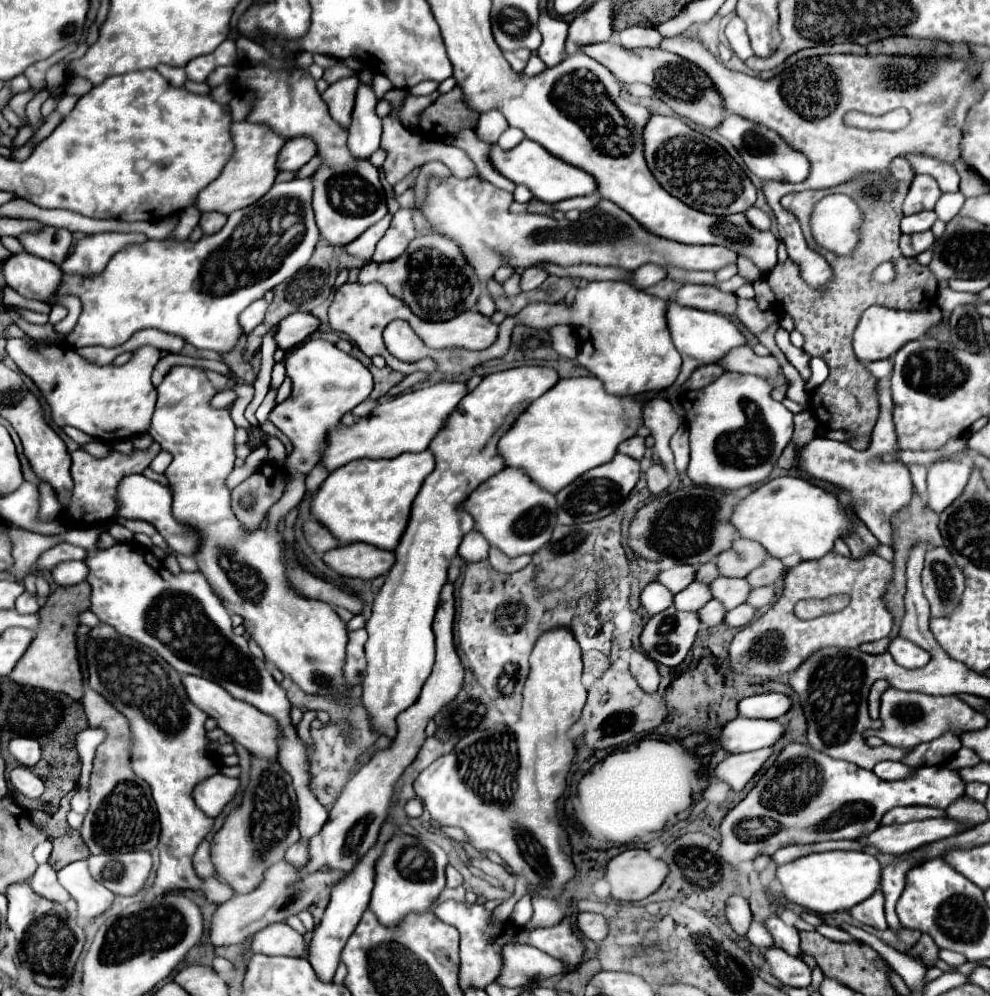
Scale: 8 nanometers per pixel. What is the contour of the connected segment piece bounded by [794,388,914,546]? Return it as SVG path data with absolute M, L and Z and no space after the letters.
M878 388L878 398L880 398L880 418L874 426L872 444L866 452L850 452L848 444L834 442L828 438L814 438L812 442L800 448L800 452L796 454L794 466L814 478L828 480L840 486L848 494L848 498L854 502L858 518L868 526L868 530L878 538L878 542L892 546L892 516L910 504L914 486L910 480L910 472L904 464L900 462L884 464L878 460L880 454L898 450L896 432L892 424L892 398L882 388Z

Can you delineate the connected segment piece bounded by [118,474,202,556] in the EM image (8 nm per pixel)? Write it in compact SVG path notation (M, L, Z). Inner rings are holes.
M136 474L136 476L126 476L124 482L120 482L120 488L118 488L118 500L120 500L120 508L118 508L118 516L120 518L140 518L140 520L146 520L150 522L166 540L166 544L178 552L178 554L184 554L184 556L194 556L198 552L198 546L202 546L202 536L198 534L198 530L194 530L192 526L186 526L182 522L178 522L174 516L172 516L172 490L170 486L164 486L160 482L154 482L154 480L148 480L146 476L142 474Z

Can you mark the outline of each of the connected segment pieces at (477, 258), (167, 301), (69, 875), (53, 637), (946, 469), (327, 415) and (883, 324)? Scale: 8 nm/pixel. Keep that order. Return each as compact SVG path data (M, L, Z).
M444 178L432 180L422 214L434 224L434 230L456 240L476 268L480 282L494 276L498 266L534 266L538 262L554 262L560 266L570 264L600 264L636 270L642 264L654 262L660 266L676 264L686 270L720 270L736 260L736 252L726 246L686 246L680 242L664 240L644 230L628 212L612 204L600 202L598 208L588 210L576 222L552 220L550 216L536 214L508 214L514 202L510 192L502 192L480 178Z
M312 176L294 178L290 182L276 182L272 190L264 194L264 198L260 198L260 202L254 202L244 210L232 212L220 232L204 234L198 242L146 240L144 244L132 244L126 246L126 250L116 252L100 274L80 276L64 272L62 282L58 290L50 296L48 304L54 305L59 296L66 296L70 292L80 298L82 314L72 334L66 336L66 342L72 348L114 348L124 344L138 330L158 328L162 332L172 332L184 338L196 348L226 354L236 346L238 338L242 336L238 316L248 306L248 302L262 298L268 290L304 268L312 258L318 240L320 232L312 214Z
M88 858L64 866L58 872L58 880L78 902L78 914L82 918L96 918L112 906L114 894L90 876Z
M78 582L72 586L58 586L46 606L38 612L42 622L38 626L38 634L26 654L20 658L16 668L12 670L10 678L24 686L36 686L50 692L64 692L74 700L84 696L82 688L82 672L78 662L78 646L76 646L76 630L78 630L78 614L90 608L90 584Z
M934 462L928 466L928 506L940 514L944 512L962 492L964 492L964 486L968 484L968 478L970 478L970 472L972 468L966 464L966 462Z
M312 338L290 354L286 374L292 378L292 398L272 410L270 422L274 422L294 444L294 450L284 458L284 466L308 474L320 462L328 430L336 428L346 412L370 396L374 382L370 370L362 362L324 338Z
M870 306L862 312L862 318L856 326L854 332L854 352L856 358L860 362L874 362L874 360L886 360L890 356L896 354L896 350L900 350L900 346L904 346L910 340L916 340L920 336L924 336L928 332L928 328L932 324L938 324L940 318L940 310L938 308L930 308L930 310L918 310L918 312L902 312L902 310L890 310L884 306Z

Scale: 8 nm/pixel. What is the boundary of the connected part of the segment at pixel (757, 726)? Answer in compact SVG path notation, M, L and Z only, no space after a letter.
M738 716L736 720L724 726L720 742L724 750L732 754L752 752L774 746L784 732L786 726L780 720L754 720L754 718Z

